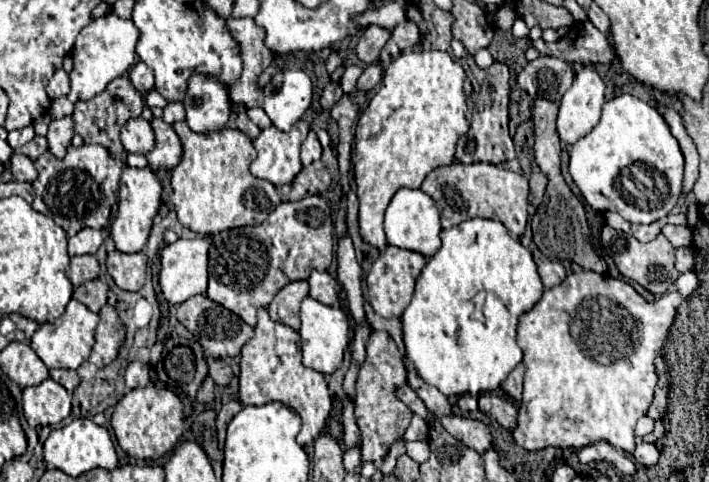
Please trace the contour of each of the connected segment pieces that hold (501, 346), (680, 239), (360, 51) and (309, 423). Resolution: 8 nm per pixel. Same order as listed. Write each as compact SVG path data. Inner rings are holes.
M468 219L452 229L444 229L440 237L442 247L434 257L430 257L420 277L416 279L414 297L402 315L406 357L428 385L436 385L448 397L494 391L504 383L510 367L514 369L522 361L522 351L516 345L516 325L520 315L530 311L544 293L536 263L532 259L532 253L522 247L520 241L514 241L502 223L492 219ZM480 291L486 291L490 297L492 313L488 325L470 319L470 315L474 313L472 297Z
M666 225L662 229L666 239L678 249L678 247L690 247L692 245L692 231L684 225Z
M368 25L358 39L356 45L356 55L362 63L370 65L378 61L378 53L382 51L382 47L386 45L386 41L390 39L390 31L378 27L378 25Z
M258 309L256 335L242 347L240 353L240 403L242 405L266 405L270 401L280 401L294 409L302 417L302 429L298 433L298 443L310 445L326 429L326 419L332 409L332 395L328 391L326 379L314 369L302 365L302 353L298 347L298 331L276 323L270 319L266 309Z

